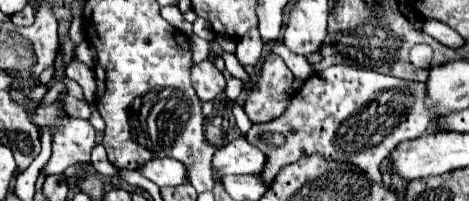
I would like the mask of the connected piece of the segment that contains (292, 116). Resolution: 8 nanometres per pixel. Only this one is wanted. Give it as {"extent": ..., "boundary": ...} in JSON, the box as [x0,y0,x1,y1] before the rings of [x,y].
{"extent":[245,63,433,183],"boundary":[[[339,63],[339,65],[327,67],[325,71],[313,73],[303,83],[303,87],[293,95],[293,101],[291,101],[289,109],[285,111],[285,117],[279,117],[277,121],[263,123],[263,125],[253,125],[245,137],[253,145],[257,145],[261,141],[263,133],[285,133],[285,137],[287,137],[285,145],[281,145],[281,147],[261,141],[261,147],[265,147],[265,155],[269,155],[269,165],[265,165],[265,169],[261,173],[265,177],[265,181],[273,181],[283,165],[293,163],[301,157],[307,157],[309,153],[321,153],[327,159],[349,161],[349,163],[361,167],[369,175],[371,181],[381,183],[381,173],[379,173],[381,161],[401,141],[421,137],[425,133],[425,129],[429,127],[429,123],[433,121],[433,117],[429,117],[423,101],[425,101],[425,83],[401,81],[401,79],[381,75],[381,73],[375,73],[369,69],[355,69],[355,67]]]}

